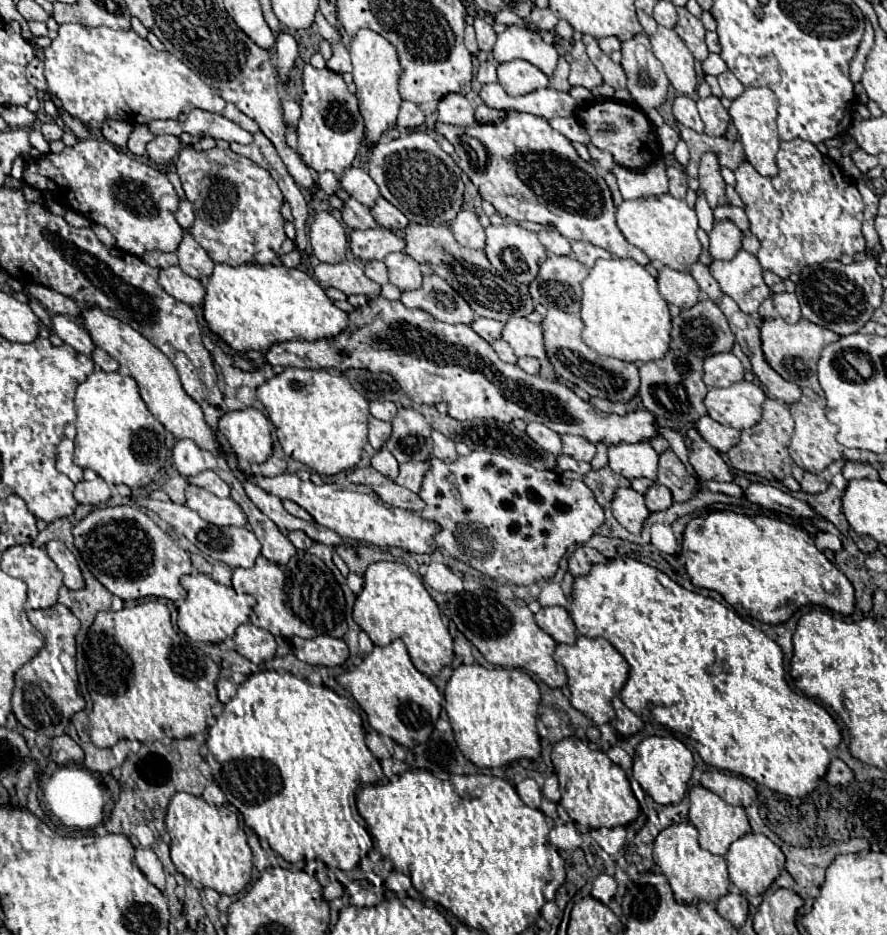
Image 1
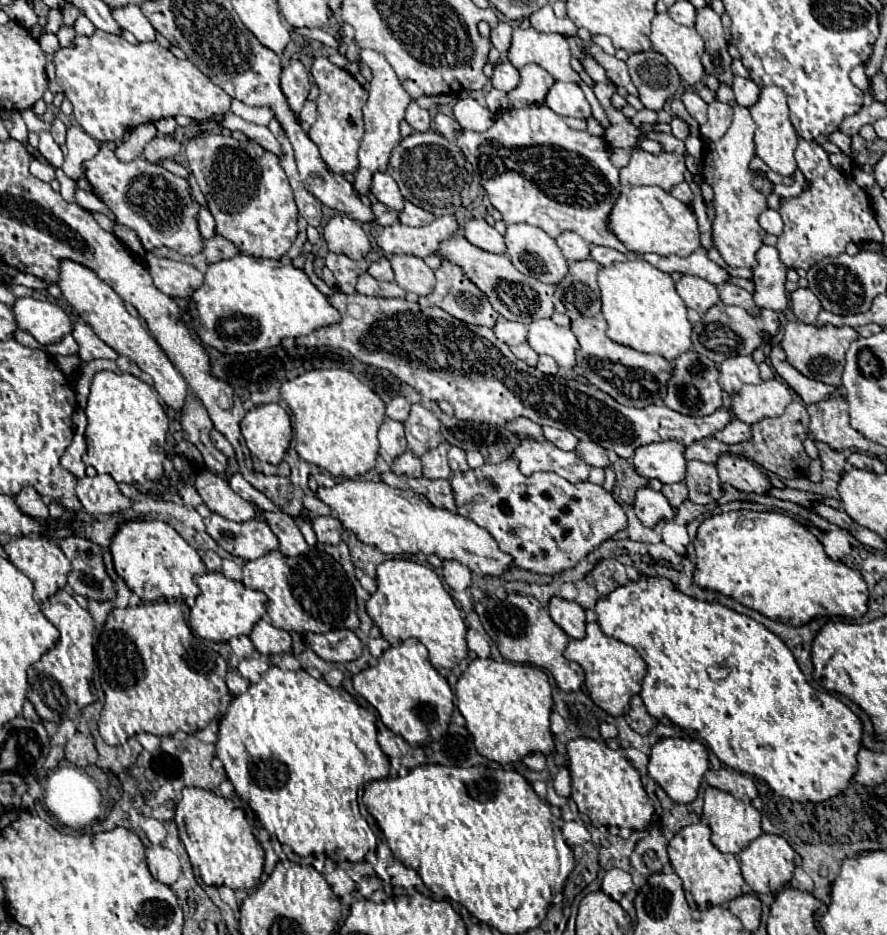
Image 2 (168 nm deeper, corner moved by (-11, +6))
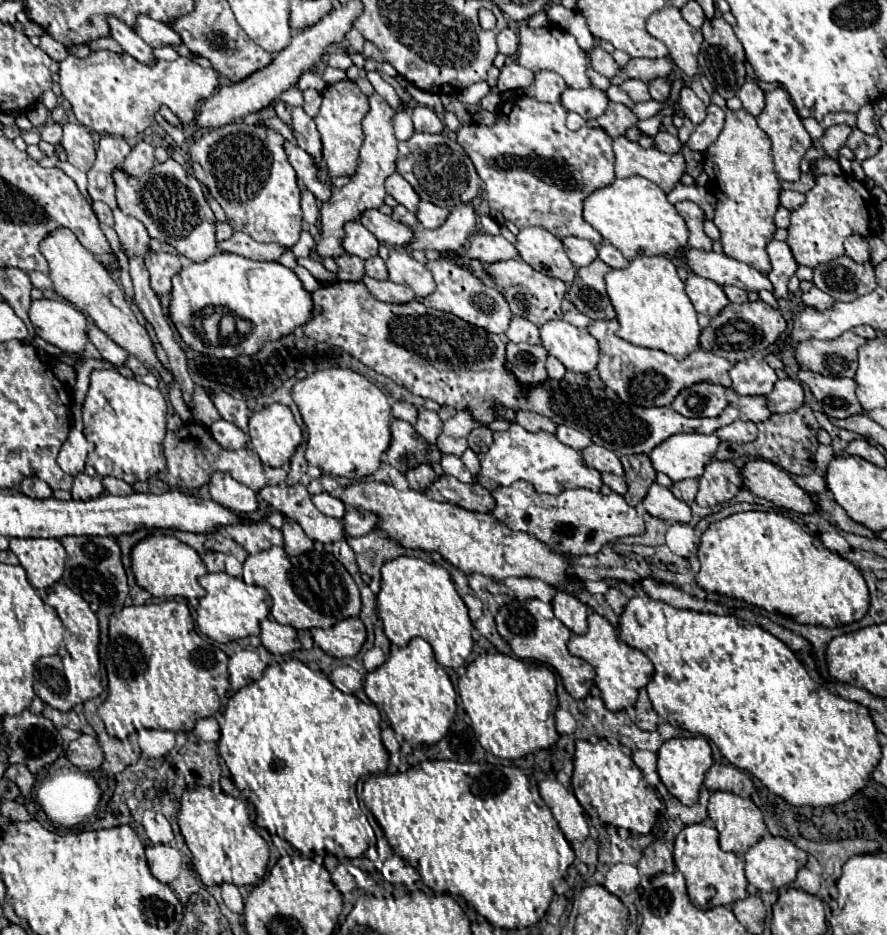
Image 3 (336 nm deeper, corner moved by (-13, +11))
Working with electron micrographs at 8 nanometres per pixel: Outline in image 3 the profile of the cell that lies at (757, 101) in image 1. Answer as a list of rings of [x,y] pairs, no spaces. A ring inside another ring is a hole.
[[[776,88],[772,92],[766,92],[766,108],[762,110],[762,114],[756,120],[758,120],[758,126],[772,140],[772,154],[774,154],[774,164],[776,164],[776,176],[780,180],[796,182],[800,178],[800,160],[804,158],[806,150],[810,148],[812,138],[804,130],[802,120],[796,114],[796,108],[790,104],[788,94],[782,88]]]

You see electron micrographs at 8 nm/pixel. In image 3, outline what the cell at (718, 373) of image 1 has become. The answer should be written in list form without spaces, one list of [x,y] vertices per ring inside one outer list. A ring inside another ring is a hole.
[[[748,358],[742,362],[736,362],[730,370],[732,378],[732,390],[738,396],[756,396],[756,394],[770,394],[778,376],[768,366],[764,358]]]

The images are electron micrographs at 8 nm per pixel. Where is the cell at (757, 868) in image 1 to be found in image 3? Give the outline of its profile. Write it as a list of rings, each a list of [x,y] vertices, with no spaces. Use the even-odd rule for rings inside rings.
[[[766,834],[746,852],[746,878],[760,892],[774,892],[796,880],[808,856],[790,840]]]

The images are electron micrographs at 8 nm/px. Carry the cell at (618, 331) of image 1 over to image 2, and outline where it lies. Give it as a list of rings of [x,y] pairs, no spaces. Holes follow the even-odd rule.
[[[632,259],[604,267],[598,273],[598,285],[602,293],[602,315],[608,323],[606,335],[612,341],[640,353],[660,355],[668,361],[690,349],[692,325],[688,321],[686,305],[678,297],[668,273],[656,269],[644,259]]]

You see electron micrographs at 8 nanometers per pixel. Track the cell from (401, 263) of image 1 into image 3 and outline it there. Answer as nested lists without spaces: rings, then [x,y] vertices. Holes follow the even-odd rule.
[[[392,248],[390,258],[386,260],[388,278],[396,284],[406,284],[414,290],[416,296],[428,296],[436,290],[432,274],[424,264],[412,258],[412,254],[404,248]]]

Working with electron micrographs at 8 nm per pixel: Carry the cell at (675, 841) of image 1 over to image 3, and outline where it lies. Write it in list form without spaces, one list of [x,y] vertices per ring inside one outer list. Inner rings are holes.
[[[692,824],[686,826],[674,846],[676,868],[684,874],[688,896],[696,908],[708,910],[714,906],[728,906],[736,900],[748,896],[746,892],[746,876],[744,876],[744,856],[722,852],[718,846],[718,830],[708,824]]]

